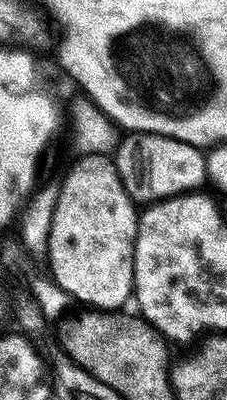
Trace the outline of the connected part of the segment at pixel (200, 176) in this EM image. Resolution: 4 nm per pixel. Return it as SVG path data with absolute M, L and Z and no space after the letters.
M135 133L126 137L117 143L112 161L118 168L124 188L135 203L155 204L201 191L205 187L202 185L207 185L206 154L199 147L163 134Z

